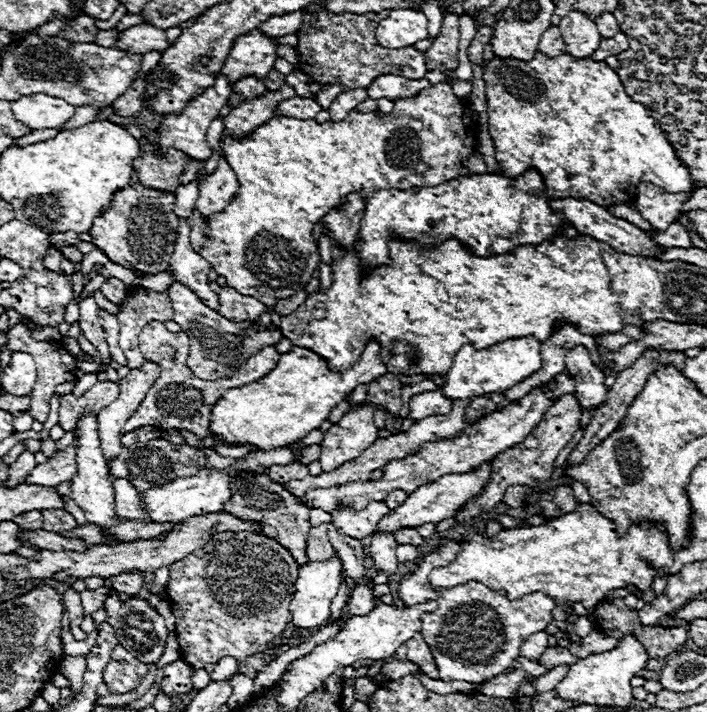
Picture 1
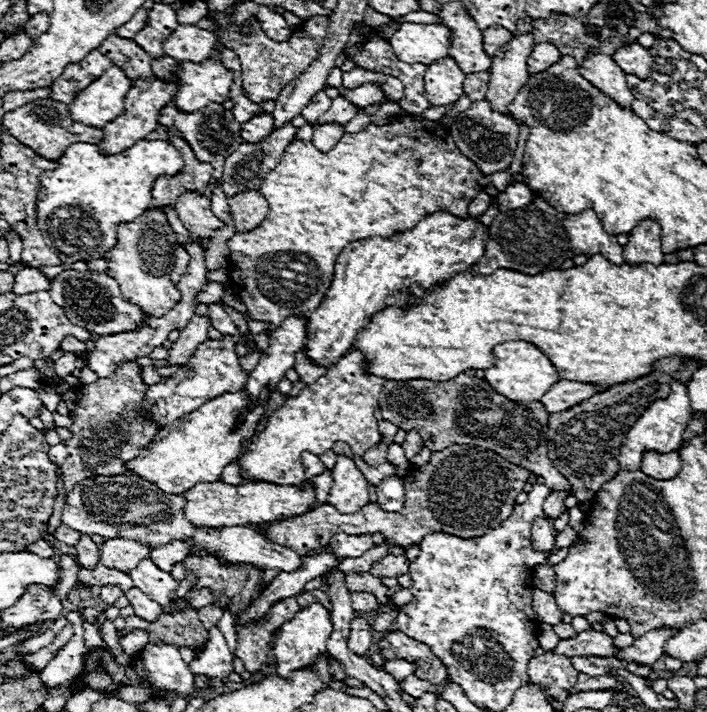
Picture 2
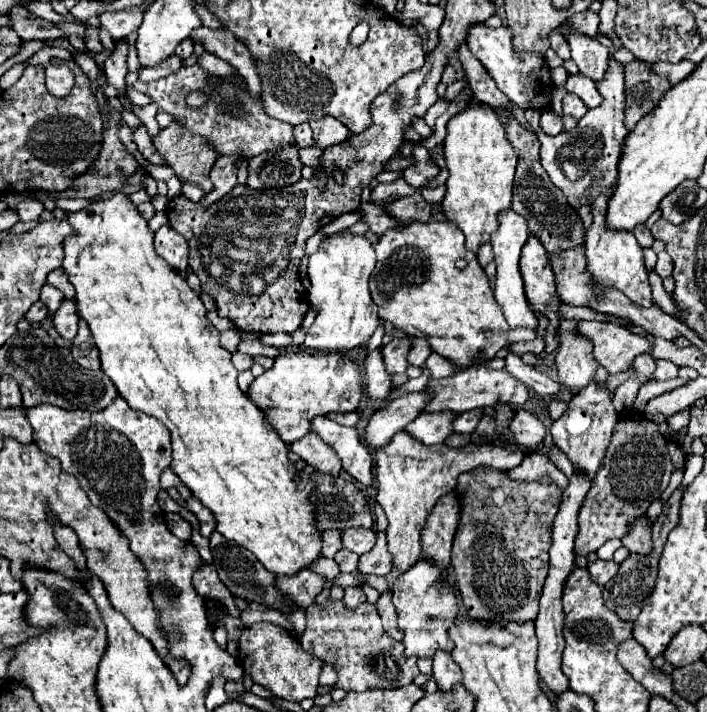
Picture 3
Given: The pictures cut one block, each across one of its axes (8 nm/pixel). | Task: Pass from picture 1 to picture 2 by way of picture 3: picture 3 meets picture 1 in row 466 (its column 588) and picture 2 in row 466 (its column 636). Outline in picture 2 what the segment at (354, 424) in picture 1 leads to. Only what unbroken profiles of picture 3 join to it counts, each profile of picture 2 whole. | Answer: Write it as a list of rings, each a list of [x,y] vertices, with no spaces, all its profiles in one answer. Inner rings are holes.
[[[340,454],[330,472],[334,480],[328,496],[330,506],[334,506],[338,512],[352,514],[368,504],[368,482],[348,456]]]

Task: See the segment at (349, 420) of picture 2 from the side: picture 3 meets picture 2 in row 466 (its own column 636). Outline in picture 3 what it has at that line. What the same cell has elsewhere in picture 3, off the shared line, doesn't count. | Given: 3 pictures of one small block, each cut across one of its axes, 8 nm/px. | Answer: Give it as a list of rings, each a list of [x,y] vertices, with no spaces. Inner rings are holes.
[[[612,188],[608,192],[602,192],[596,200],[592,200],[592,224],[586,230],[586,260],[588,260],[588,272],[594,276],[594,286],[600,290],[604,288],[616,288],[624,292],[634,304],[640,306],[652,306],[652,292],[648,274],[644,270],[644,258],[642,248],[636,242],[632,232],[608,232],[604,228],[604,208],[608,208],[608,196],[612,196]]]

